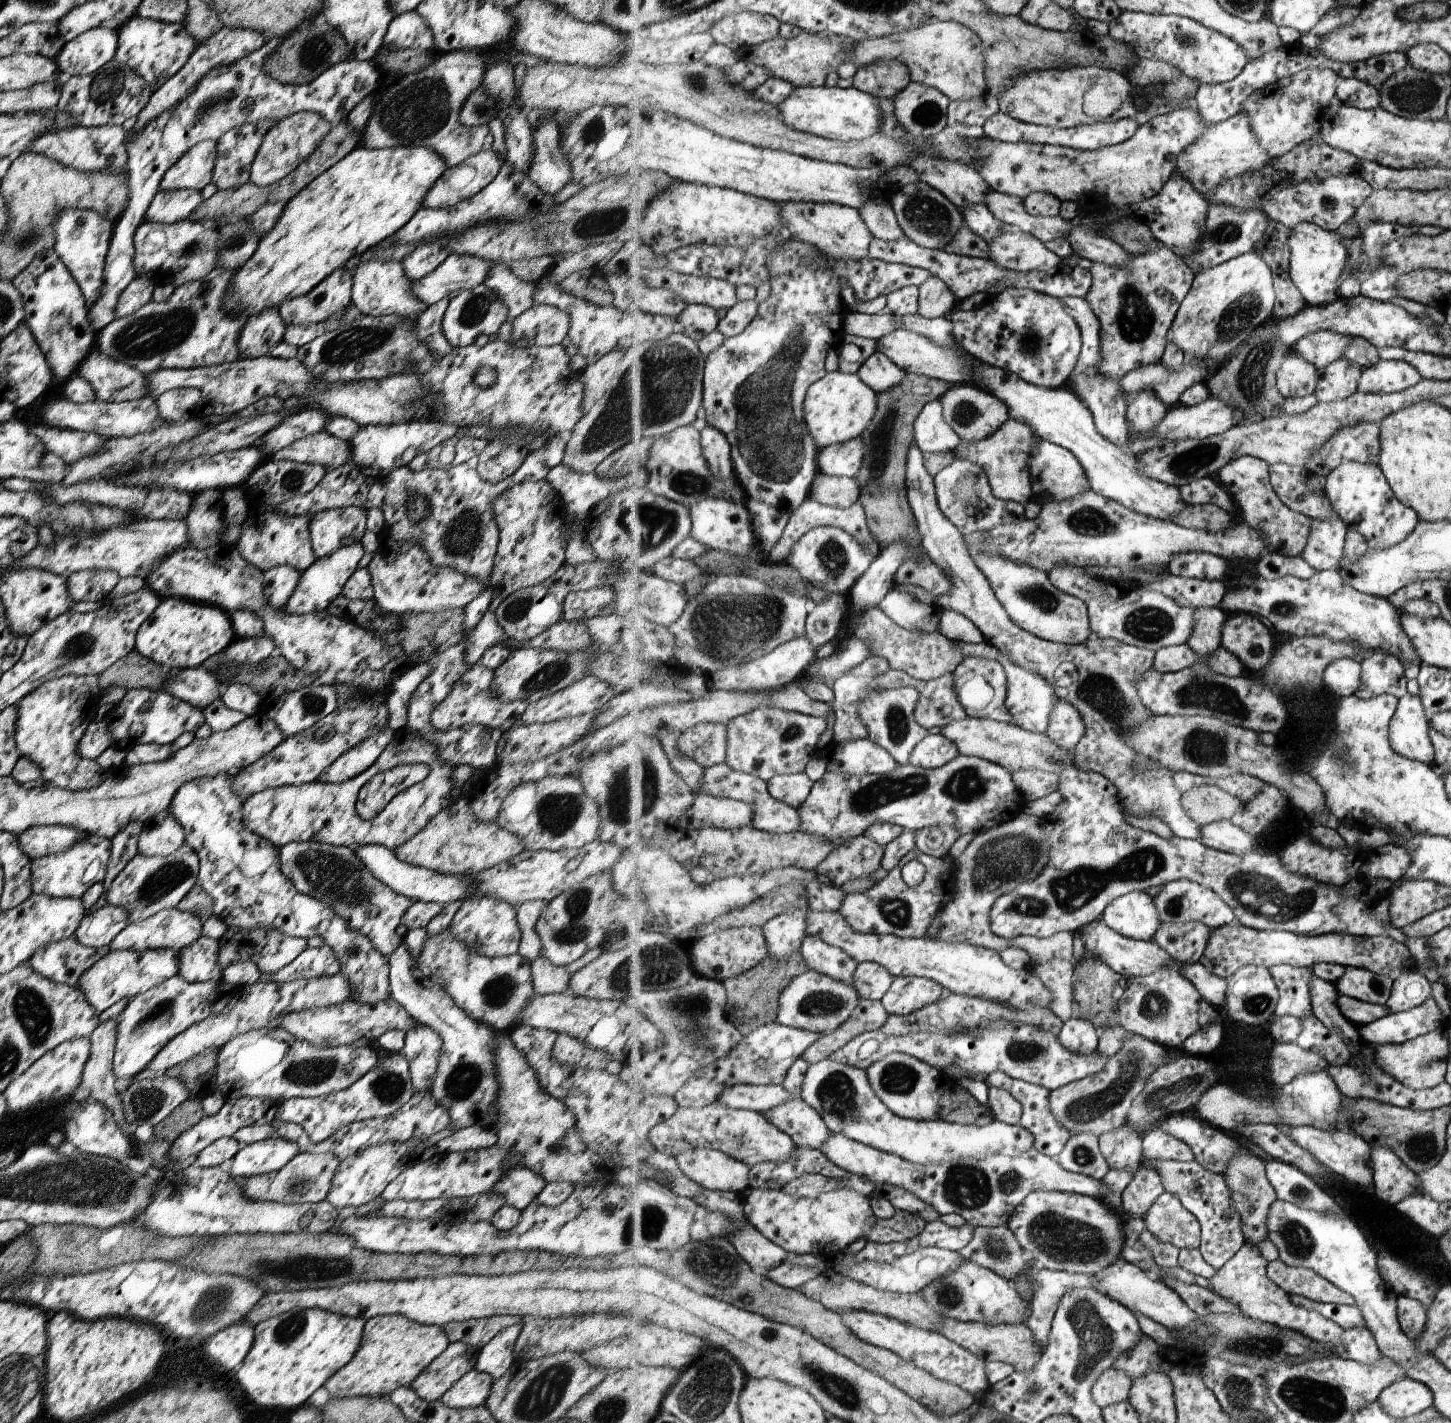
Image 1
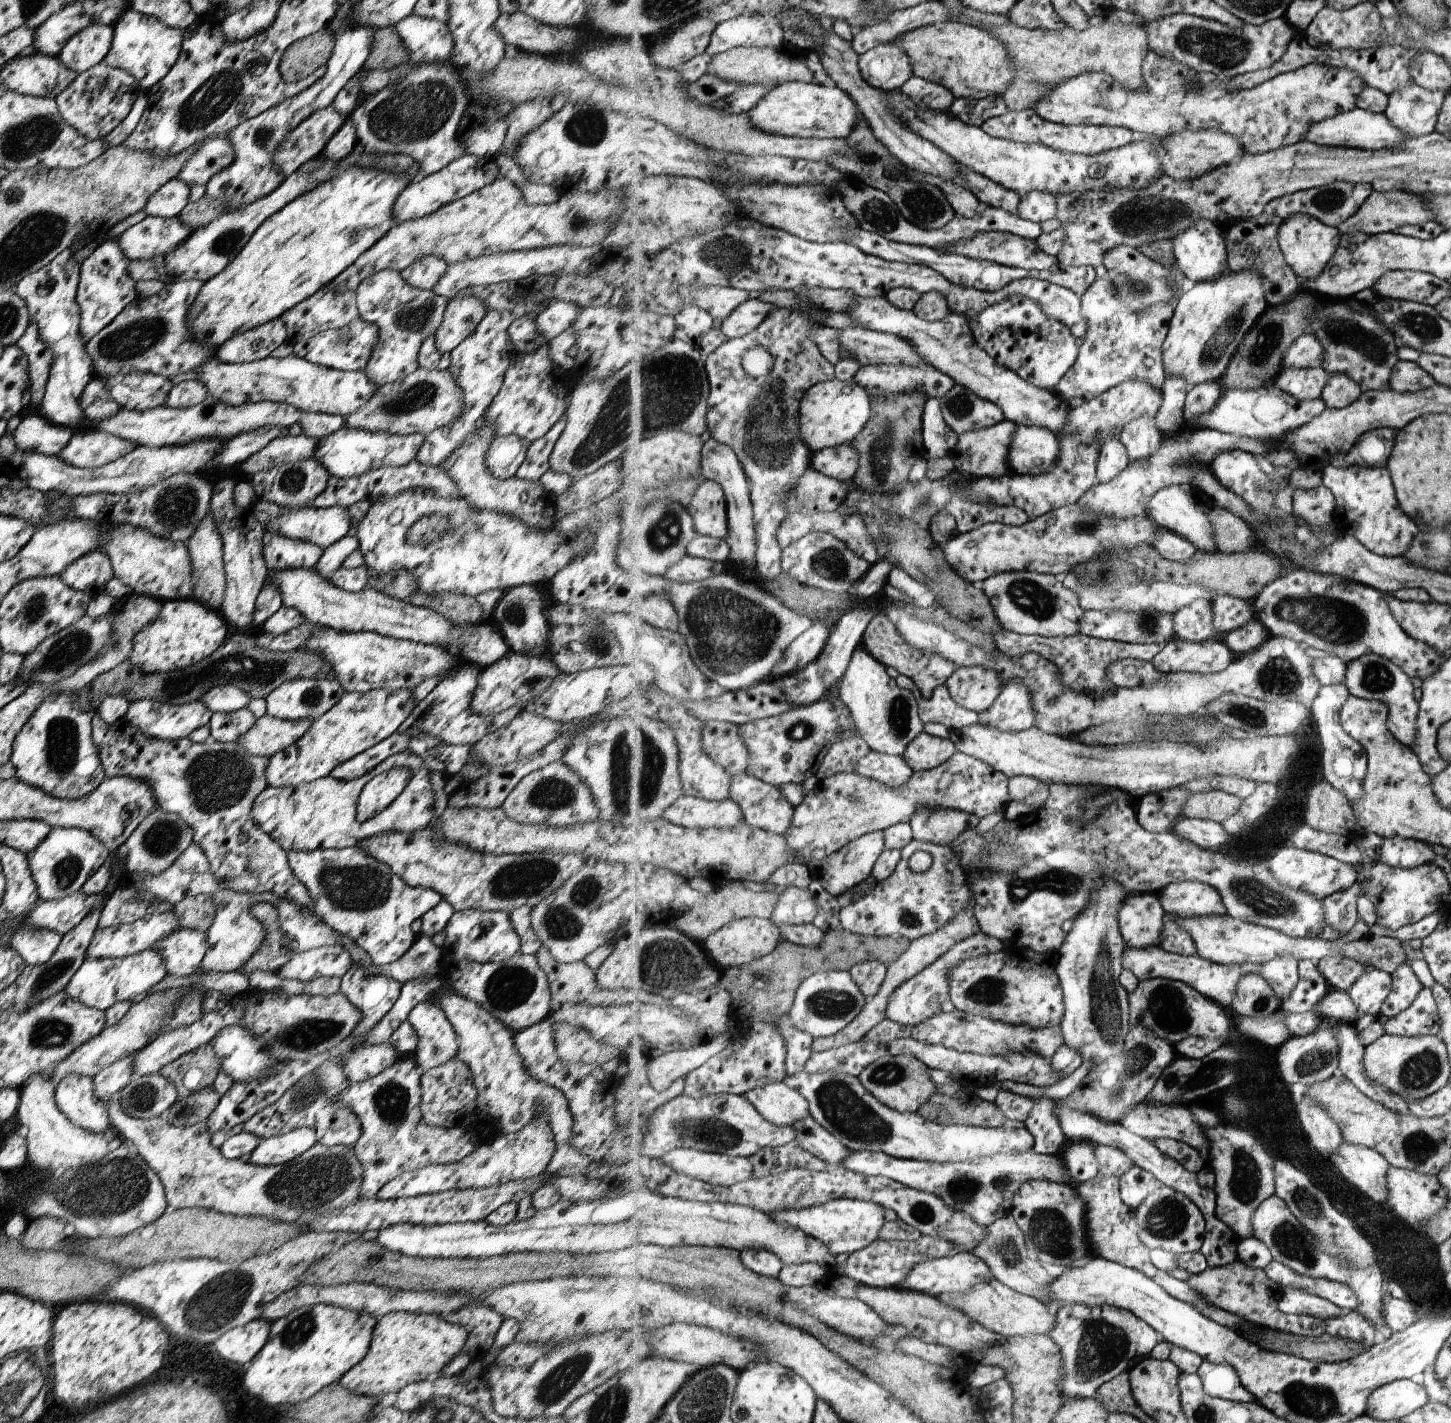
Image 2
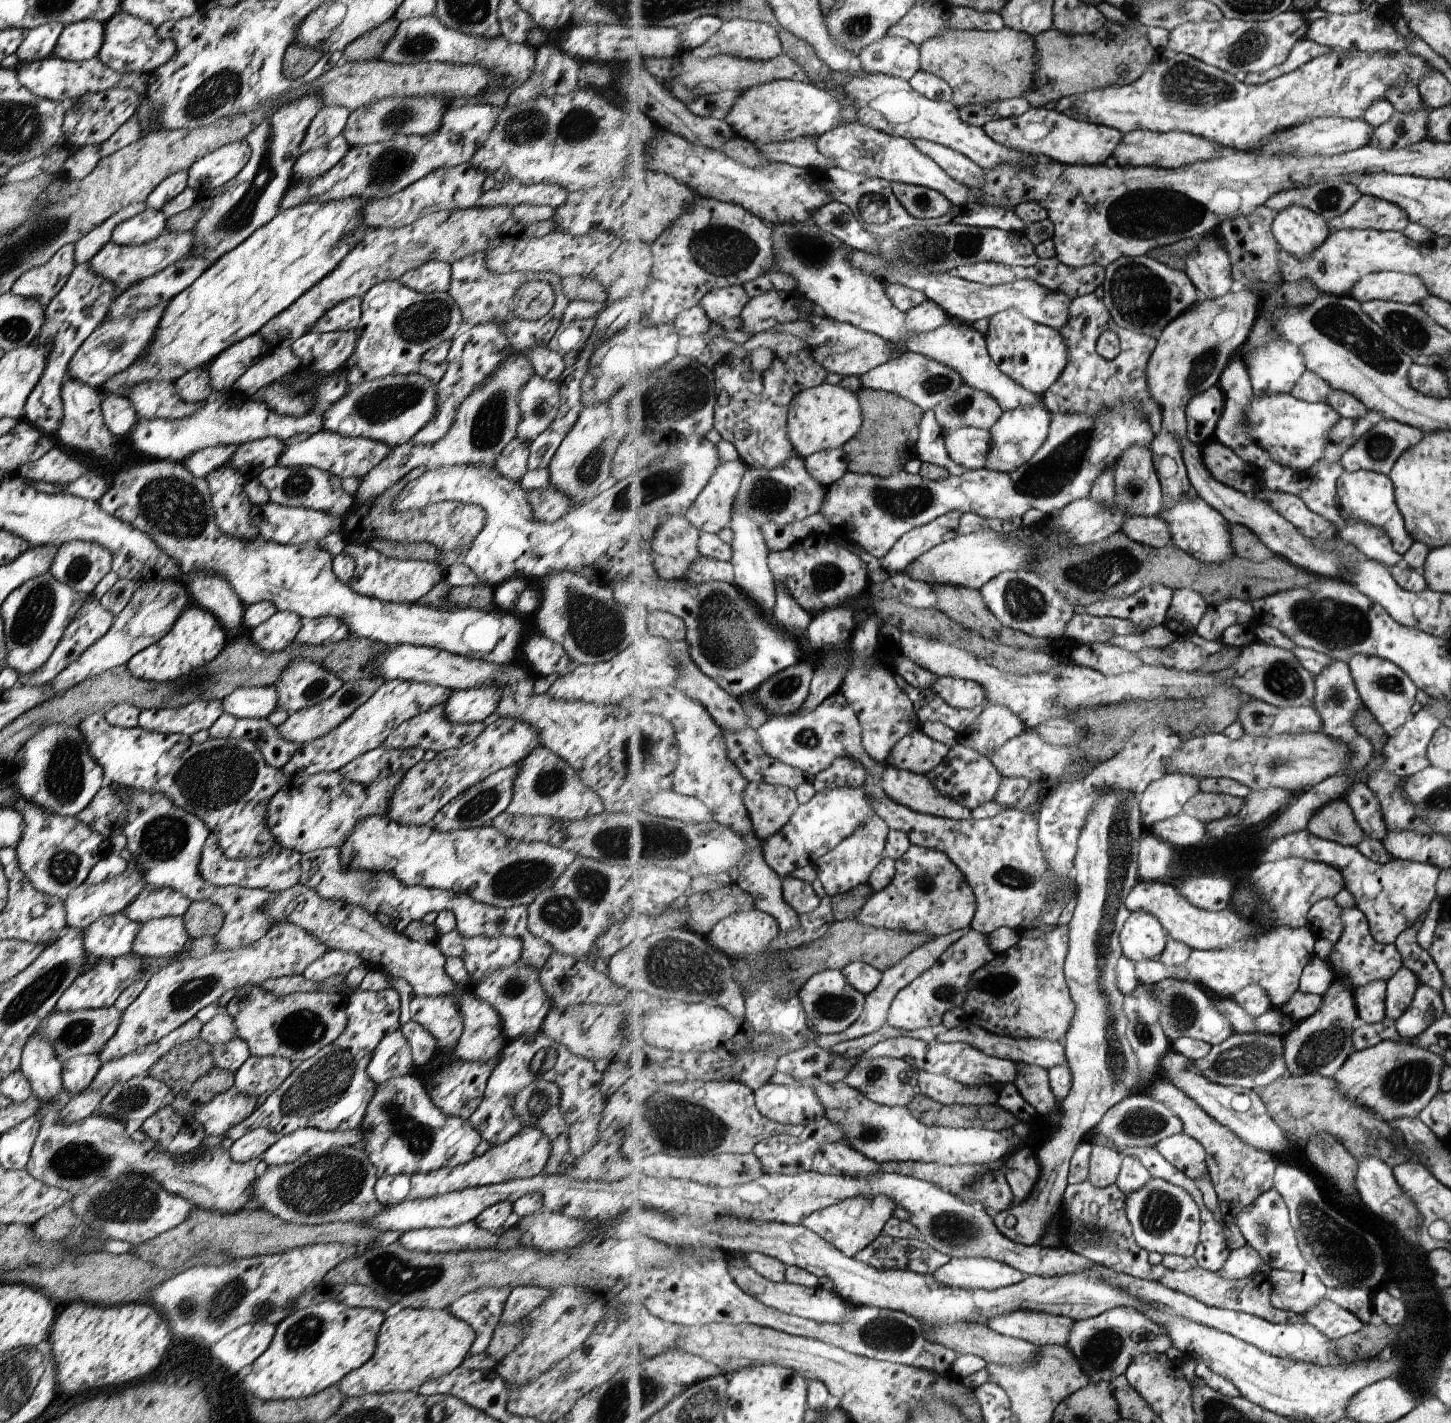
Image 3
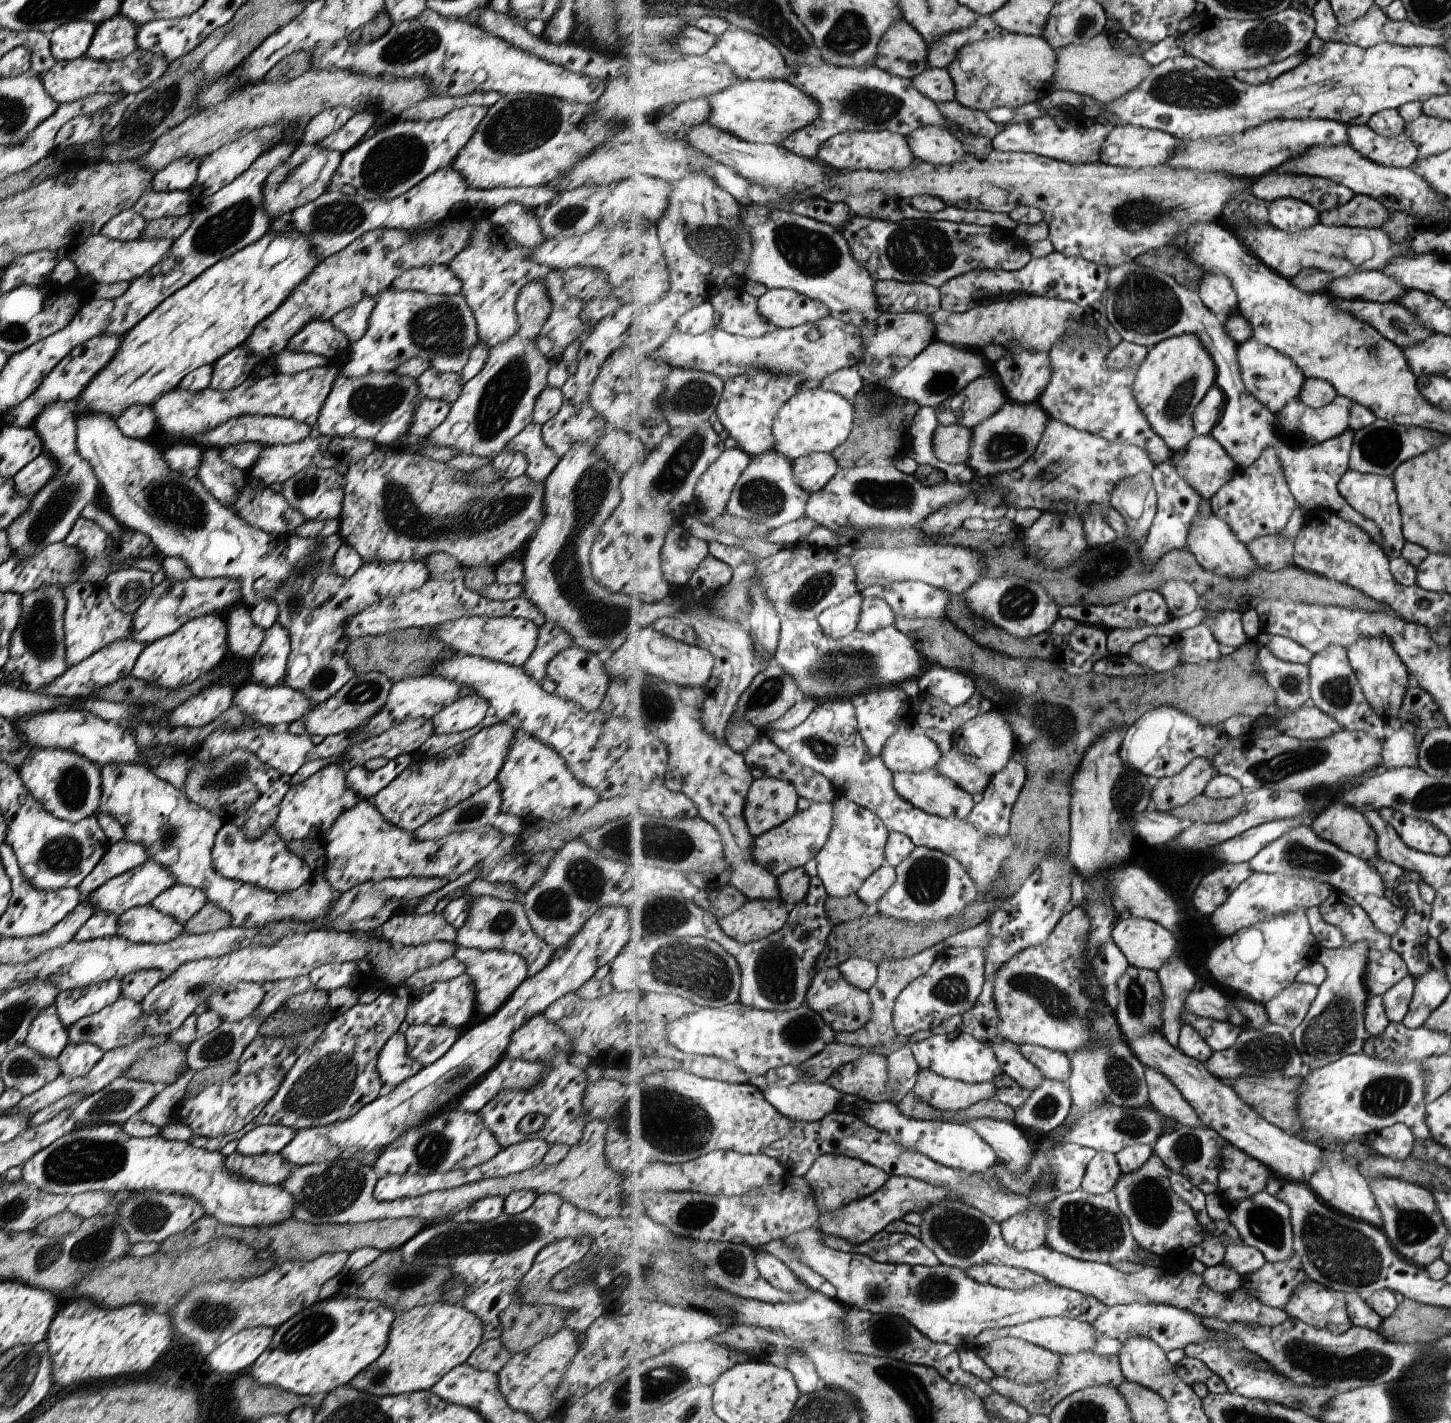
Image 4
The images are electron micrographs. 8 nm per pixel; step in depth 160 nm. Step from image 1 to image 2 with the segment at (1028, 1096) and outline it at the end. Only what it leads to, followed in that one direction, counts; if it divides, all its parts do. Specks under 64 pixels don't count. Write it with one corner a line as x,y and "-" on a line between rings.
1046,1097
1035,1100
1030,1118
1024,1122
1035,1139
1033,1150
1042,1155
1061,1156
1069,1142
1056,1113
1058,1103

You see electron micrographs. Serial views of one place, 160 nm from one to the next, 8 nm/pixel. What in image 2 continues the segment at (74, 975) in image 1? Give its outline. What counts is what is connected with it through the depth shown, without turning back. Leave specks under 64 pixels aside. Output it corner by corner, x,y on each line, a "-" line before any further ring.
25,929
11,938
10,946
26,962
26,966
43,964
59,944
61,935
47,929

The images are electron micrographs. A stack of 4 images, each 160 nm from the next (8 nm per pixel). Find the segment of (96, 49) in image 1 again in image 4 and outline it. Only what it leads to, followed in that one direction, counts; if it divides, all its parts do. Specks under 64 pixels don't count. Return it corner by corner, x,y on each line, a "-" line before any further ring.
71,21
49,33
49,48
56,61
75,60
83,56
96,25
89,21

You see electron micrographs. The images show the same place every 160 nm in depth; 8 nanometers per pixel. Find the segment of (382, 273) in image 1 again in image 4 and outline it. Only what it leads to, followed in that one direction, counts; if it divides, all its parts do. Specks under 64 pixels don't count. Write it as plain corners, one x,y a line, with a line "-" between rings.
387,288
377,294
367,330
336,357
338,374
346,377
391,372
407,359
417,357
440,373
459,373
469,351
478,342
472,310
459,295
428,295
419,291

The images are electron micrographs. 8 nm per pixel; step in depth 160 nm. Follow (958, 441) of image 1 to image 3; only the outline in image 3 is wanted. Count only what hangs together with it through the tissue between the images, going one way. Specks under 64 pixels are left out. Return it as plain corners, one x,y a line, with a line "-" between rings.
934,410
924,411
918,424
918,439
916,440
917,458
921,462
930,462
944,467
949,474
959,475
965,468
957,464
949,454
945,442
945,429
937,420

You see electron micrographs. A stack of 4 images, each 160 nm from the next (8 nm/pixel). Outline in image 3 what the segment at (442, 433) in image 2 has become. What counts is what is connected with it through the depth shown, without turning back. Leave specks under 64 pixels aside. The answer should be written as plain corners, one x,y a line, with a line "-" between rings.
493,323
473,325
456,338
450,340
450,345
444,358
447,363
445,374
434,386
436,411
434,415
414,434
412,442
428,445
439,440
451,426
457,405
474,388
477,388
499,365
507,355
515,352
508,343
507,337
500,327

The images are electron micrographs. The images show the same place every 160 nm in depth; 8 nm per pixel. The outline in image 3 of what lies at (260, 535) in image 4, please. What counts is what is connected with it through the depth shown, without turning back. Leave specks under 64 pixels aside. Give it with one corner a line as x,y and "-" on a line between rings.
65,378
60,388
60,399
62,400
63,416
60,420
60,423
58,424
58,427
55,430
55,434
57,435
57,438
59,438
59,442
61,442
63,446
67,446
67,448
73,448
75,452
81,452
81,454
93,454
93,456
95,456
95,458
97,458
99,462
103,462
103,460
105,460
105,466
107,466
109,470
117,470
117,474
115,474
115,476
111,478
107,490
103,493
103,496
100,496
99,500
97,500
99,508
103,512
106,512
108,515
114,516
117,520
120,520
124,523
129,523
139,532
149,535
149,538
152,540
153,543
155,543
155,546
160,551
163,551
169,559
174,560
174,563
182,574
182,577
187,576
190,573
206,573
207,575
217,575
218,577
223,577
230,584
233,592
235,592
235,594
238,596
238,599
240,600
240,603
245,608
258,602
267,601
271,604
274,604
277,611
289,611
290,613
295,614
297,617
299,617
300,620
312,619
322,616
334,616
343,620
343,622
348,626
351,638
359,636
369,639
371,641
379,641
380,643
383,643
387,646
406,644
415,645
416,647
431,647
439,650
445,649
448,653
453,653
456,655
469,657
471,659
484,660
490,663
497,664
511,663
511,660
515,658
515,654
517,654
517,651
520,651
522,640
525,640
529,626
526,625
526,621
524,621
522,617
518,617
518,615
516,615
514,612
503,612
501,609
484,611
481,609
473,608
459,609
457,611
449,612
440,611
425,606
422,607
413,603
381,602
380,600
374,598
361,596
360,594
353,592
345,583
337,580
331,568
333,556
331,556
327,551
324,551
324,548
321,548
319,546
319,541
312,540
298,545
282,545
273,541
263,540
259,536
255,537
254,539
242,539
241,537
223,534
216,527
214,510
212,509
212,504
210,503
208,499
209,496
207,495
208,484
204,478
194,477
185,467
183,467
179,463
176,463
175,461
153,459
153,462
143,462
141,458
135,458
135,464
133,464
133,460
129,460
129,462
127,462
127,460
123,458
123,454
121,454
121,452
117,452
117,444
115,444
115,439
117,438
109,432
109,429
106,428
102,417
102,412
100,411
100,404
101,401
104,399
104,396
100,393
98,389
91,388
86,384
81,384
79,381
76,380

